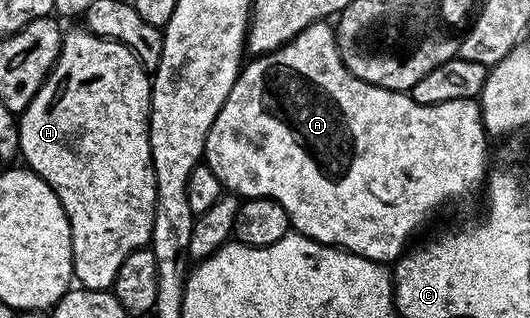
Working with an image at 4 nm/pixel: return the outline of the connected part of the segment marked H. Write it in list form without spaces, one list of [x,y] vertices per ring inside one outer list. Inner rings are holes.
[[[86,28],[72,30],[60,39],[60,51],[58,60],[52,66],[52,71],[46,76],[42,88],[30,100],[25,110],[19,111],[20,123],[20,152],[19,157],[25,158],[27,169],[33,170],[58,196],[62,208],[68,217],[70,224],[70,236],[72,237],[72,273],[75,281],[86,290],[111,291],[114,280],[118,276],[118,268],[122,268],[122,260],[130,256],[130,252],[145,249],[151,243],[152,229],[154,228],[154,212],[156,211],[156,173],[152,163],[152,149],[150,148],[150,136],[148,135],[148,115],[152,112],[152,78],[149,71],[121,42],[113,42],[110,38],[99,38],[97,34],[91,34]]]

